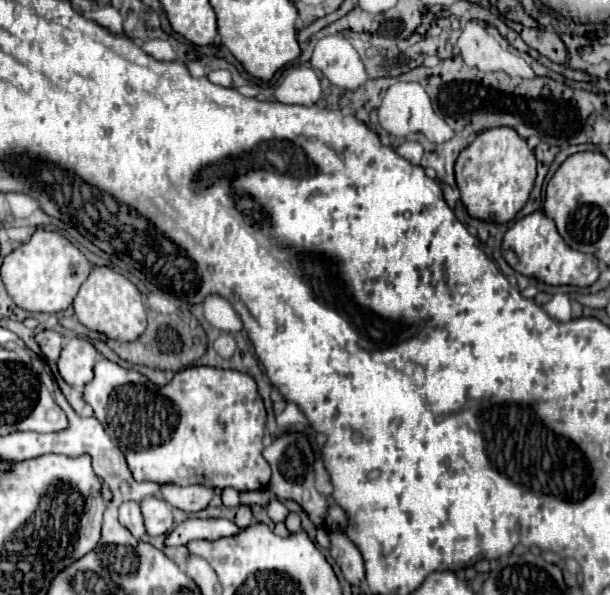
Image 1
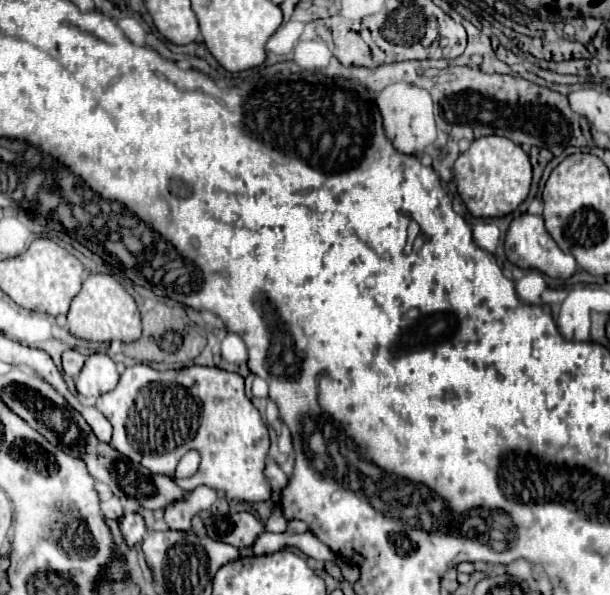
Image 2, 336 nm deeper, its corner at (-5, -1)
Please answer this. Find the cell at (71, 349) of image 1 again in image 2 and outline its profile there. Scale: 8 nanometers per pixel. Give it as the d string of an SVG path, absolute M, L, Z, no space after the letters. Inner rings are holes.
M94 353L86 359L86 365L76 381L78 393L86 397L100 397L112 391L118 385L118 367L116 363L102 353Z

